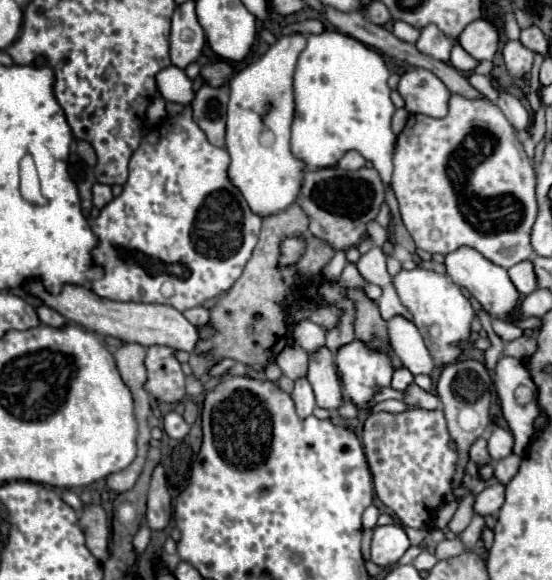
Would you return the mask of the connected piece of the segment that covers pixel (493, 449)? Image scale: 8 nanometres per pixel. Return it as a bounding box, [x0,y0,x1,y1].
[487,428,513,462]

